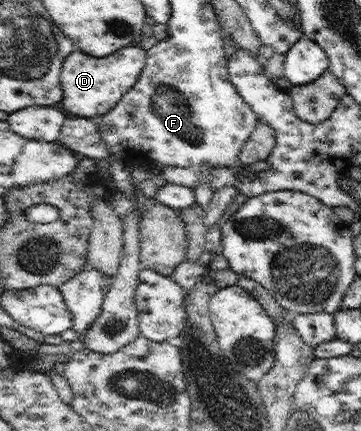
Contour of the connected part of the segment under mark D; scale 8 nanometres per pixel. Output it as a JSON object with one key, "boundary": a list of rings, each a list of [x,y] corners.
{"boundary":[[[142,44],[140,48],[122,48],[106,58],[94,58],[84,52],[72,52],[64,60],[62,67],[60,78],[64,96],[59,107],[74,117],[97,119],[106,114],[136,84],[146,64],[146,52]]]}

